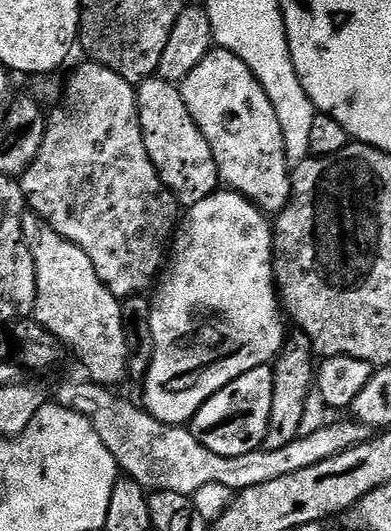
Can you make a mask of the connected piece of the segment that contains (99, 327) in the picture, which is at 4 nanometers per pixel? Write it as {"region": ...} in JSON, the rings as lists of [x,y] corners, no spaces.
{"region":[[[27,211],[22,217],[24,243],[28,243],[28,251],[32,251],[32,259],[36,263],[36,307],[33,320],[40,322],[43,327],[60,343],[65,345],[71,354],[78,356],[78,361],[87,369],[89,380],[107,387],[118,387],[118,384],[128,377],[130,352],[124,331],[122,318],[122,301],[100,283],[100,275],[96,275],[96,267],[92,267],[92,259],[76,247],[64,235],[60,235],[40,215]]]}

